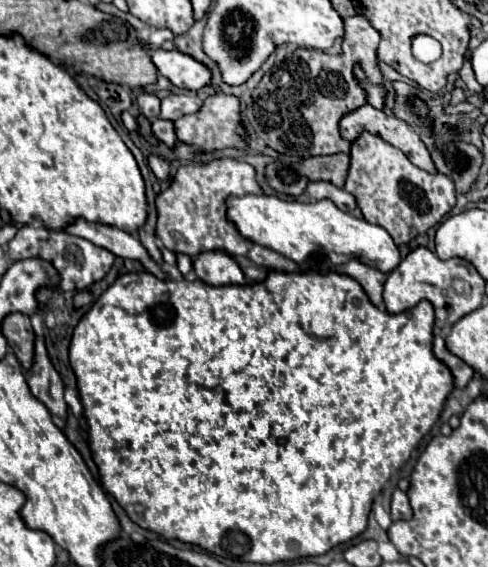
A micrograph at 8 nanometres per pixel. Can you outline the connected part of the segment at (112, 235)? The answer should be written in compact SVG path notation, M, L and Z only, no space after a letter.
M79 217L73 223L69 223L63 231L71 233L71 235L77 235L77 237L83 237L83 239L91 241L93 245L111 251L117 257L137 259L145 265L147 271L151 271L153 275L157 275L161 279L167 279L159 271L159 265L151 261L151 257L147 255L145 247L139 243L139 239L135 235L123 231L123 229L117 229L117 227L111 227L111 225L101 225L101 223L89 223L89 221Z

